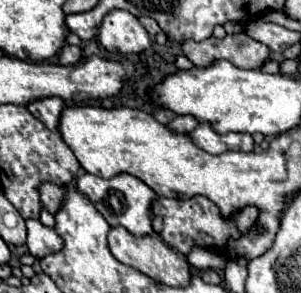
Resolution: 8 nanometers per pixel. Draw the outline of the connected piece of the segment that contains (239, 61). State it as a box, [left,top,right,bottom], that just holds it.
[182,31,270,69]

